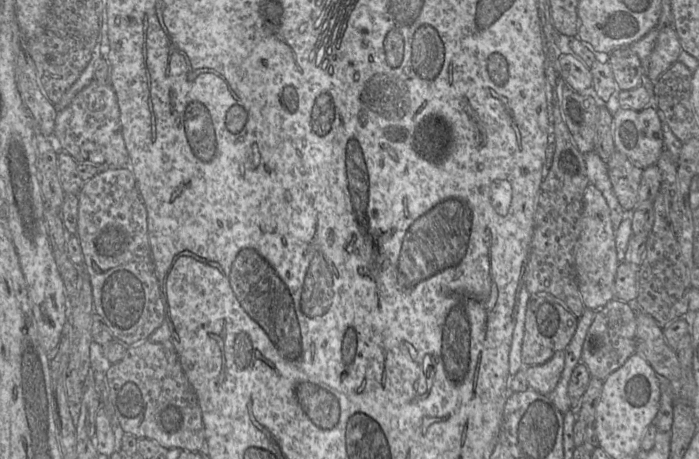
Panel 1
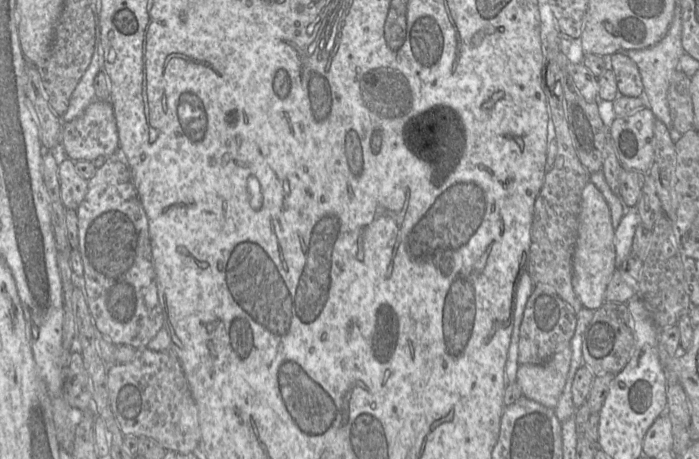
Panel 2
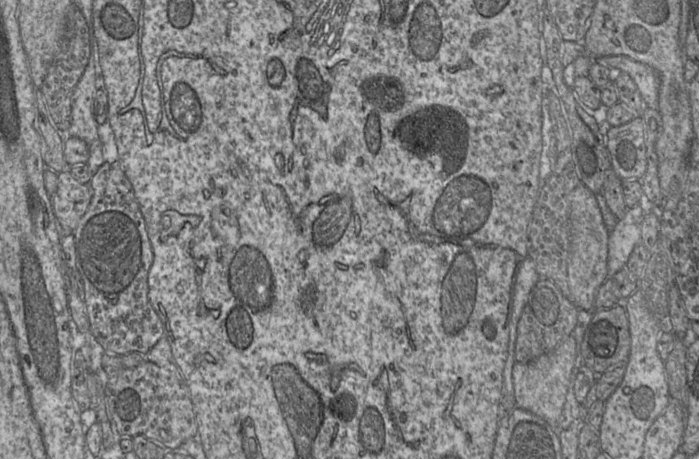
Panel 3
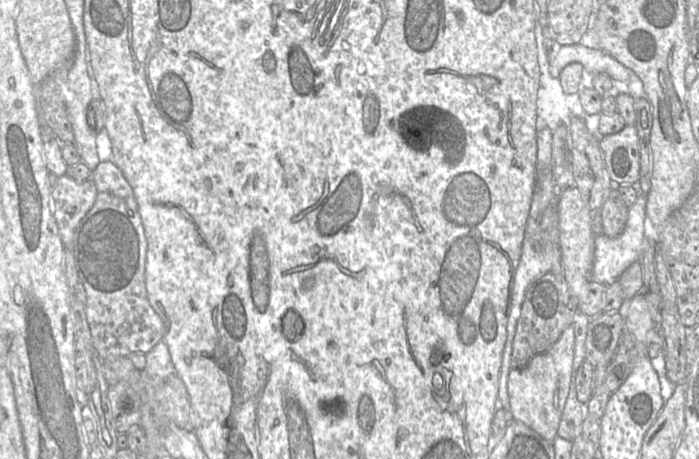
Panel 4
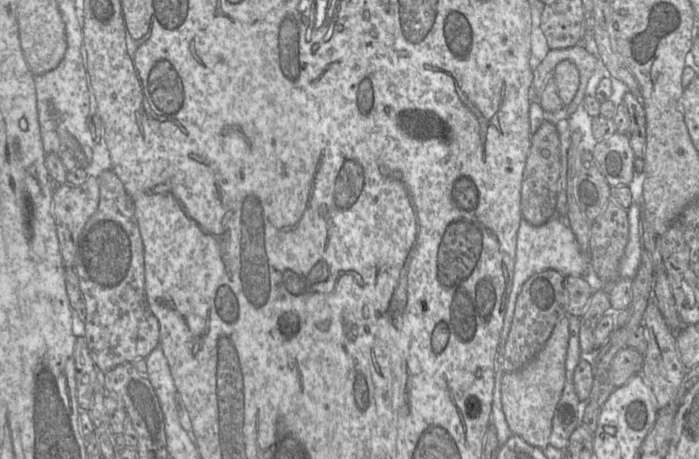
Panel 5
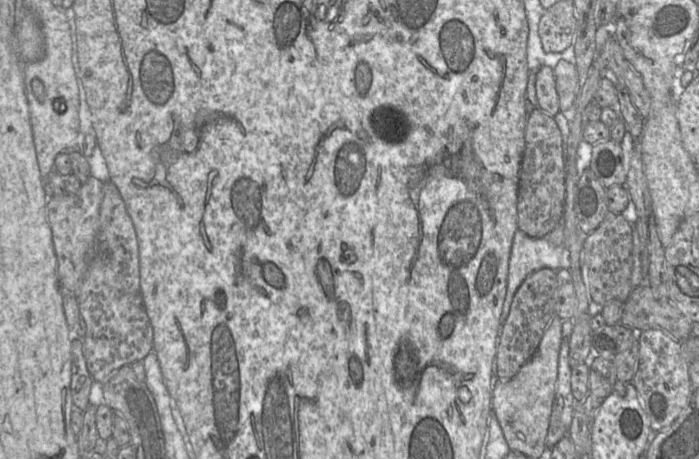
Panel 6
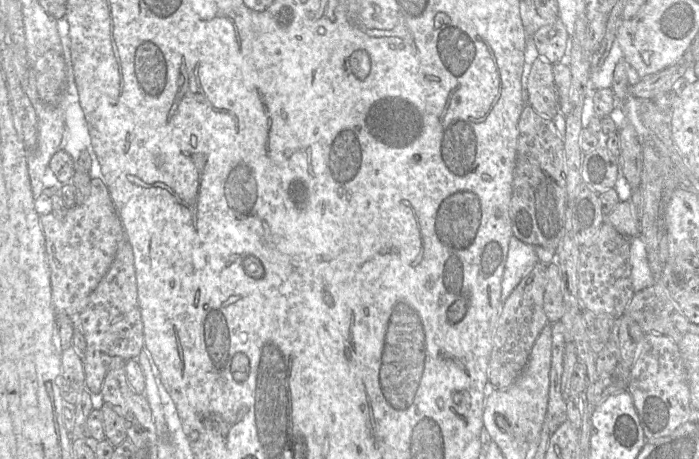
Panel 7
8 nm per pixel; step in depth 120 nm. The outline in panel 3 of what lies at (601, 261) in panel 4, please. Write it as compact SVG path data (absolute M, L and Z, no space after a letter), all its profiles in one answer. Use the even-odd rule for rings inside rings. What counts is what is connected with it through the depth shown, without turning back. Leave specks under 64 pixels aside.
M640 204L627 209L625 216L617 220L608 237L607 275L612 278L626 266L634 249L641 242L644 213Z

